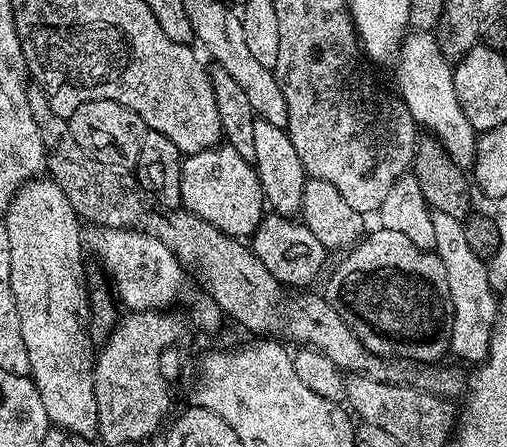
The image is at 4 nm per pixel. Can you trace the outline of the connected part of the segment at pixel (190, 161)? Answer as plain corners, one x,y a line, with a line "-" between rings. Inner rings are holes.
226,142
183,157
180,203
187,211
213,224
219,232
237,238
251,237
266,215
264,191
255,167

